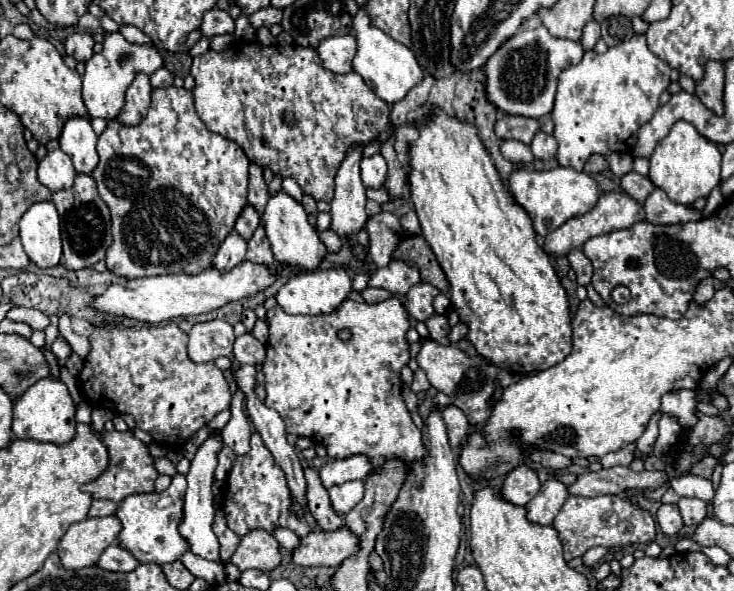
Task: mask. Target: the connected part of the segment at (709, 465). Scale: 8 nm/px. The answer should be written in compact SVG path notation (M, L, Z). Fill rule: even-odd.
M707 455L705 459L701 459L701 463L697 463L697 467L693 467L693 475L699 475L699 477L705 477L705 479L711 479L711 473L715 469L715 459L711 455Z

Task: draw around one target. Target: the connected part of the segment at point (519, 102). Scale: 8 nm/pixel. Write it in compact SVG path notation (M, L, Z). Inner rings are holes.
M538 14L531 16L521 31L507 39L483 67L487 75L485 85L489 87L489 101L509 115L523 115L533 119L549 115L549 111L553 109L559 73L565 67L579 63L583 59L583 53L585 51L577 41L557 39L549 35Z

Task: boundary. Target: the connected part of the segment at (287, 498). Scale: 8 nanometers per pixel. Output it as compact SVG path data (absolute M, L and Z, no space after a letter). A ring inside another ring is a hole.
M251 435L251 453L241 455L235 459L235 465L227 477L227 493L223 501L223 509L227 515L229 529L235 531L239 537L247 535L253 529L267 529L273 531L275 527L289 527L299 537L305 537L311 529L315 529L315 521L309 513L305 517L295 517L291 511L291 495L285 481L281 467L277 467L271 451L263 445L261 435Z

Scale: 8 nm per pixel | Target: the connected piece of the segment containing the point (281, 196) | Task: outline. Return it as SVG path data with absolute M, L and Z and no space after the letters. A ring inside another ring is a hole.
M279 191L275 197L271 197L265 207L263 227L267 231L267 239L271 243L273 257L283 269L289 269L293 273L311 273L311 271L319 269L321 261L327 255L327 247L321 243L317 229L309 223L305 209L295 199L291 199L283 191Z

